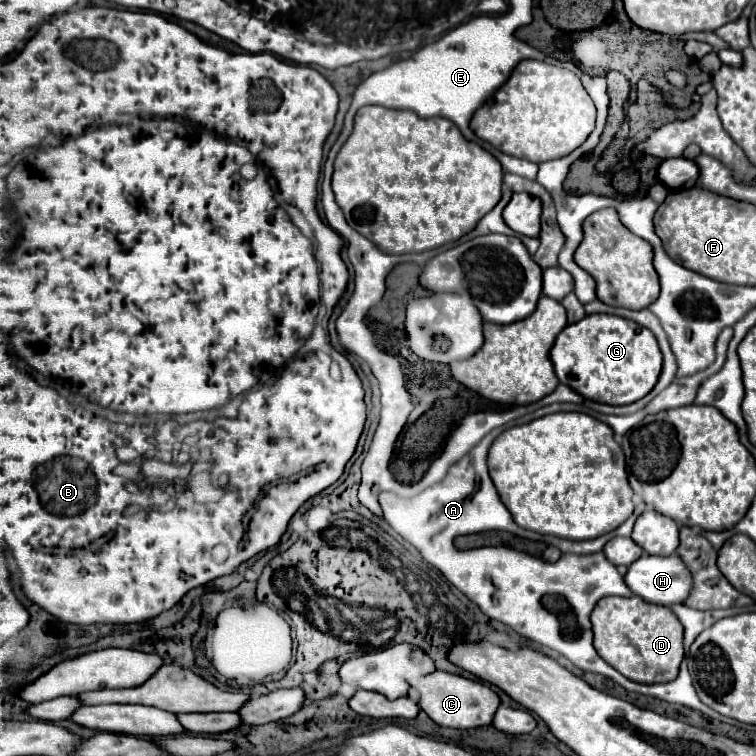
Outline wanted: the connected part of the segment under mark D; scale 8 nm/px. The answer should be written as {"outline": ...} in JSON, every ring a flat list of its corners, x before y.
{"outline":[[607,596,597,602,591,612,591,624,595,634,595,650,615,670,633,682,659,684,675,680,679,664,685,658,683,650,683,626,667,606,645,602,639,596,621,598]]}

